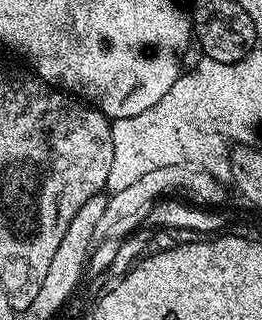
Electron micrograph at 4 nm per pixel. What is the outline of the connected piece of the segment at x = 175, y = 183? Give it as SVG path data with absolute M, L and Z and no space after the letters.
M176 165L175 167L159 167L155 171L135 179L123 191L109 193L107 207L103 210L103 233L109 237L124 238L138 228L139 219L144 218L150 208L162 198L178 198L183 202L200 207L217 207L221 201L222 182L203 169L192 165Z

